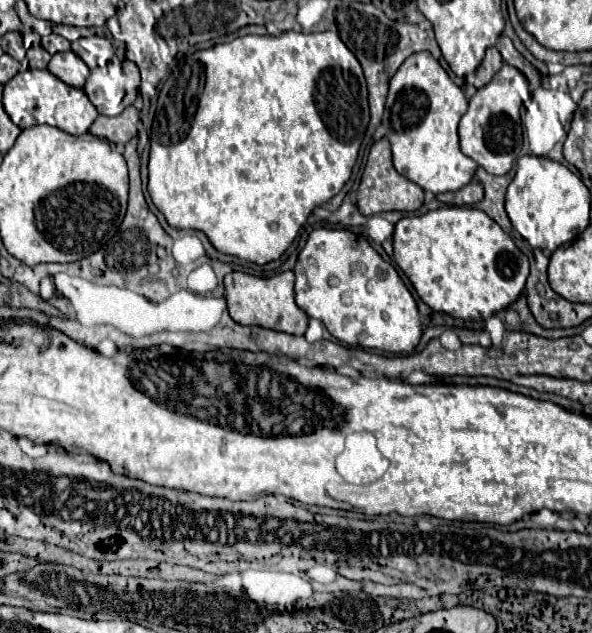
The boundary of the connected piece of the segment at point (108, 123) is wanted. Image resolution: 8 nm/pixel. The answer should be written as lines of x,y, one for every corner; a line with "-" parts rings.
126,107
116,117
98,115
98,119
92,123
90,133
96,137
102,137
110,143
122,143
126,145
136,135
136,123
140,121
136,107

